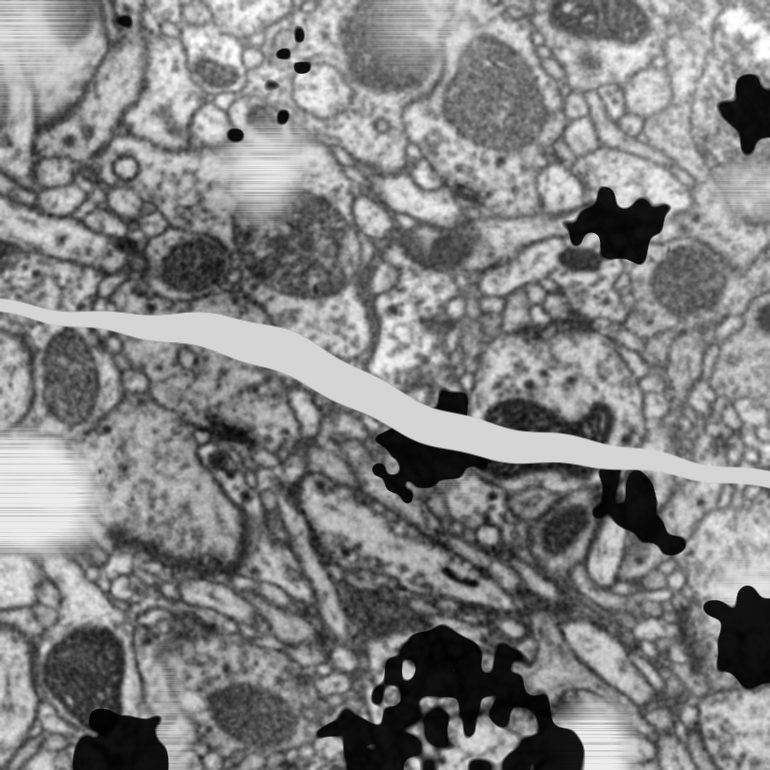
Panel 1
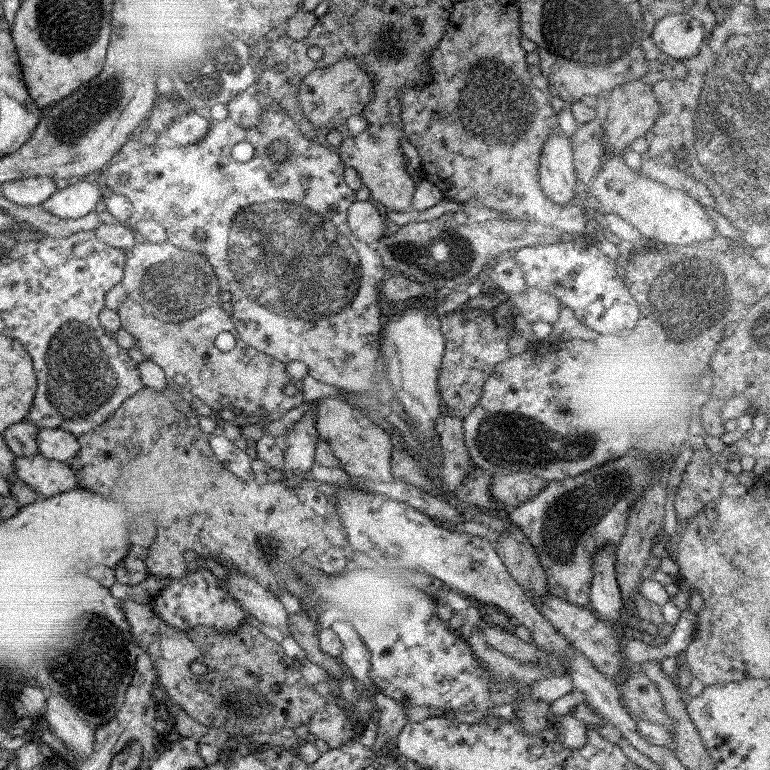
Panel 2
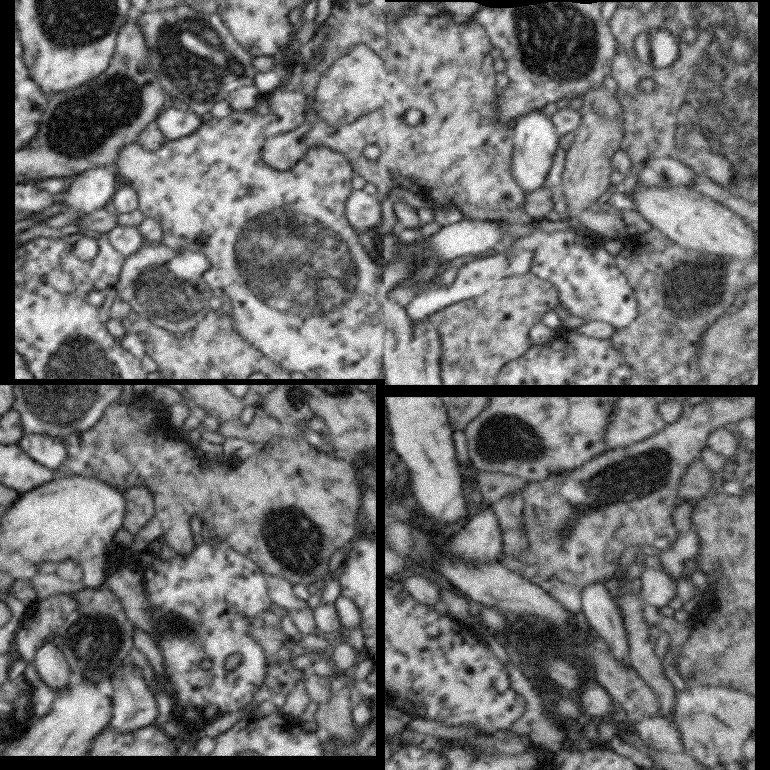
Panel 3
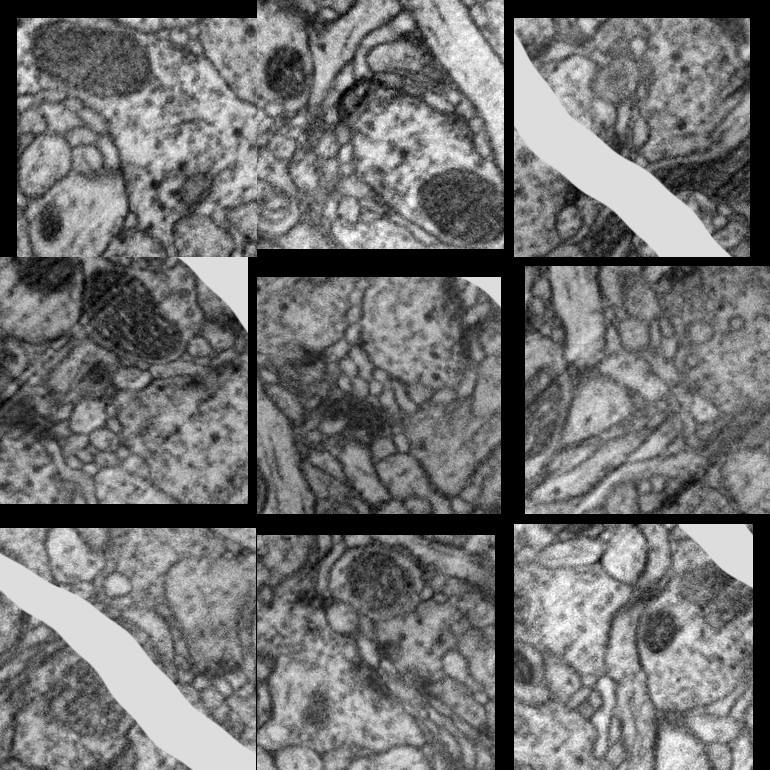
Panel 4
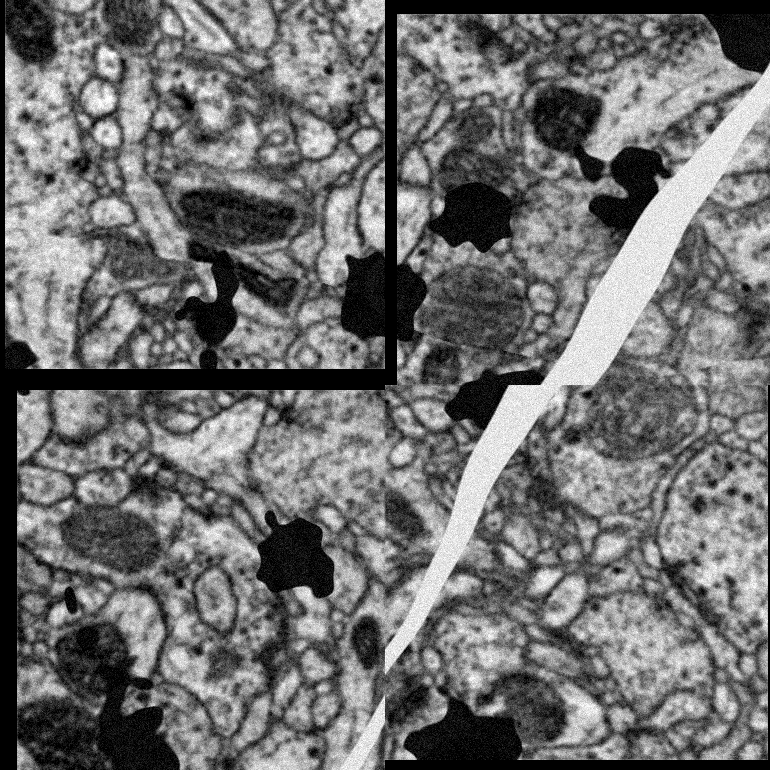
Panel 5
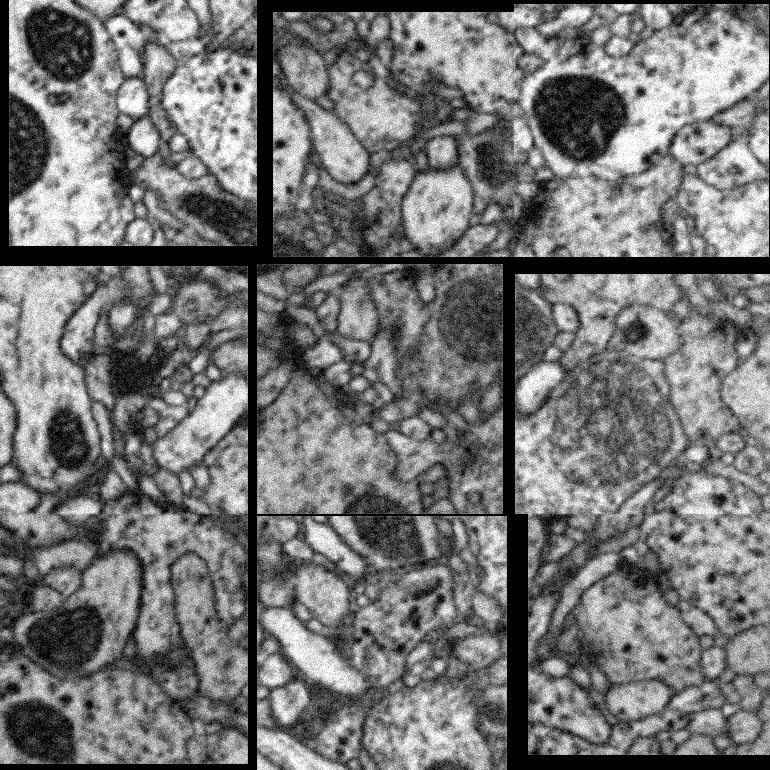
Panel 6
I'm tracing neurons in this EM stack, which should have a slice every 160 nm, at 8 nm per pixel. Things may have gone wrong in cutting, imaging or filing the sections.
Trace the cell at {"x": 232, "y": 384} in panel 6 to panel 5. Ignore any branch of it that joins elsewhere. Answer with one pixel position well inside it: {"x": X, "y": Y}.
{"x": 217, "y": 452}

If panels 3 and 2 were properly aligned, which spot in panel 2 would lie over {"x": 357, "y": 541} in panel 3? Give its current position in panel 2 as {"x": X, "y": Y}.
{"x": 354, "y": 565}

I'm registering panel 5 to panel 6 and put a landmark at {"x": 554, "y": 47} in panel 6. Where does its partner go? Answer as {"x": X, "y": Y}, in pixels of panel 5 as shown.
{"x": 546, "y": 51}

